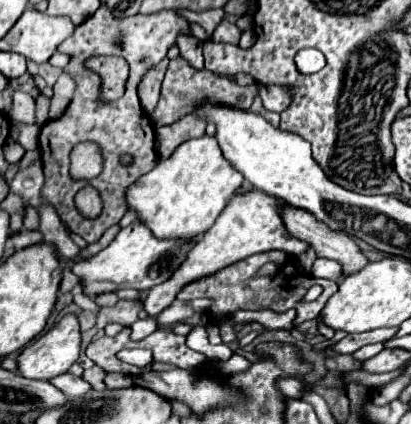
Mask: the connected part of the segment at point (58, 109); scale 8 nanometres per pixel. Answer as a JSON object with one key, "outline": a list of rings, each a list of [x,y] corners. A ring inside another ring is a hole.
{"outline":[[[61,74],[57,84],[53,86],[53,96],[49,108],[49,119],[57,119],[62,116],[69,102],[71,94],[75,92],[75,82],[67,74]]]}

